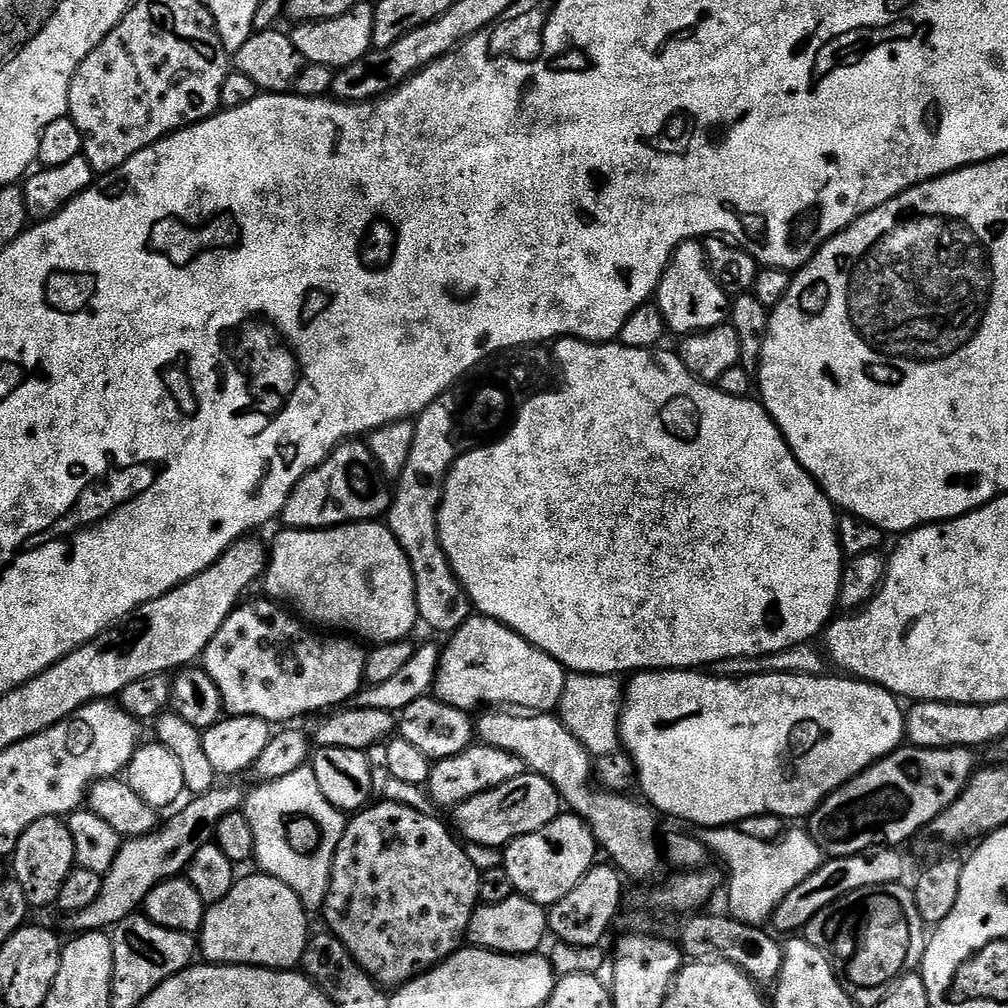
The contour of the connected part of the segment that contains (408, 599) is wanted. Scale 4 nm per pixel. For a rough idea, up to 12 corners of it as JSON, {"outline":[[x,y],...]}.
{"outline":[[380,522],[280,530],[267,599],[373,645],[418,628]]}

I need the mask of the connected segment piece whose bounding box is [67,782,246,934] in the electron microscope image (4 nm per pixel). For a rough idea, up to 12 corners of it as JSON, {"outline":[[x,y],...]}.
{"outline":[[236,782],[192,796],[157,831],[125,839],[102,890],[67,917],[111,930],[177,879],[243,809]]}

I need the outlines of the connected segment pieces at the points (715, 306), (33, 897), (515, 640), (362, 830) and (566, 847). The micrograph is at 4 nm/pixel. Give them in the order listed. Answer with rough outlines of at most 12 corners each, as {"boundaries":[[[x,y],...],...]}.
{"boundaries":[[[700,240],[676,247],[656,287],[680,338],[729,319]],[[38,818],[10,872],[29,909],[52,908],[76,867],[67,819]],[[474,614],[442,648],[434,685],[469,714],[552,714],[569,673]],[[442,821],[345,823],[327,931],[386,990],[465,943],[481,869]],[[583,818],[511,840],[502,866],[536,904],[566,898],[597,863]]]}

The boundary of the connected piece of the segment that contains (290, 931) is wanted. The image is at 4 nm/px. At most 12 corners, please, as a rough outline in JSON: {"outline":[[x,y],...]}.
{"outline":[[272,876],[237,879],[205,911],[207,963],[297,967],[304,903]]}

